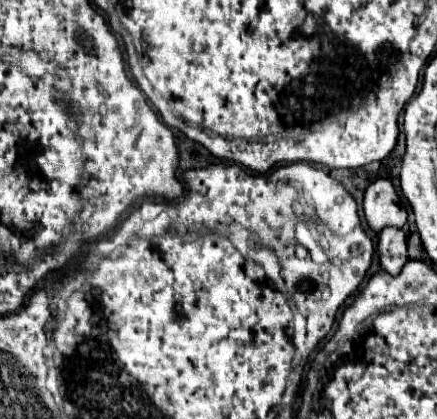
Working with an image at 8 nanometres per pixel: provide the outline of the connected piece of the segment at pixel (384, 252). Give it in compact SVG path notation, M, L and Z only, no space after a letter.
M386 227L378 235L378 259L384 271L390 275L398 275L404 263L408 261L406 251L406 235L402 229Z

